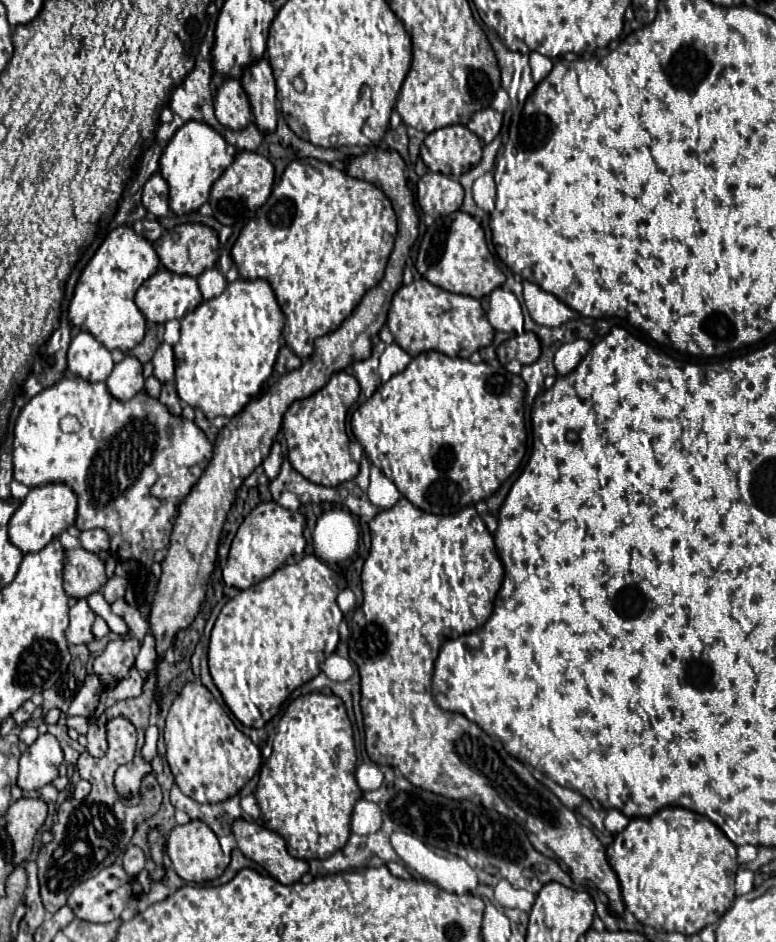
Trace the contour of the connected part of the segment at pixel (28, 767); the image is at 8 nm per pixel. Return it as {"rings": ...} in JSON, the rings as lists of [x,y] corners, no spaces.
{"rings":[[[51,733],[39,735],[39,739],[19,759],[17,785],[27,791],[49,785],[57,777],[57,765],[61,763],[63,751],[59,741]]]}

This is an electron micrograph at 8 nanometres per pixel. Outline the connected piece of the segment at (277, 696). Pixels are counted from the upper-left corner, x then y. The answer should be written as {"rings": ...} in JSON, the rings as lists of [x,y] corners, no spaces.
{"rings":[[[307,555],[295,565],[279,567],[271,577],[257,583],[257,589],[243,589],[225,603],[211,631],[208,666],[225,705],[245,727],[263,727],[297,687],[321,673],[321,663],[335,651],[339,641],[337,627],[343,613],[335,601],[337,593],[333,571],[315,555]]]}

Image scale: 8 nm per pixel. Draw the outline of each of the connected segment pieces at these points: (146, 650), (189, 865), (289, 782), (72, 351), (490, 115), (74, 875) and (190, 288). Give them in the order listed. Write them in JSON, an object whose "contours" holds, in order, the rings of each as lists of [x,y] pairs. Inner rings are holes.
{"contours":[[[[151,633],[145,635],[141,651],[137,653],[137,661],[135,661],[135,669],[141,673],[143,679],[147,679],[149,675],[155,673],[157,667],[157,651],[155,651],[155,637]]],[[[189,821],[187,825],[177,825],[167,839],[167,855],[171,857],[173,869],[177,871],[177,875],[191,883],[213,881],[221,877],[229,865],[229,857],[223,855],[217,835],[201,821]]],[[[309,693],[289,703],[277,727],[273,753],[264,760],[259,770],[255,799],[261,807],[263,825],[271,831],[277,831],[285,839],[287,851],[293,857],[305,859],[305,861],[327,859],[347,843],[351,833],[349,829],[351,813],[355,803],[363,795],[355,779],[356,761],[351,721],[347,717],[343,701],[337,695]]],[[[77,333],[67,351],[67,369],[85,381],[105,381],[113,371],[111,351],[105,349],[91,333]]],[[[491,107],[481,109],[481,111],[473,113],[471,121],[467,123],[467,129],[473,131],[483,143],[491,143],[501,129],[501,115],[497,111],[493,111]]],[[[115,717],[107,723],[107,741],[109,749],[105,757],[91,757],[91,755],[79,755],[77,769],[81,779],[87,779],[91,783],[91,793],[83,801],[67,799],[59,805],[59,819],[53,825],[53,841],[45,843],[39,849],[37,865],[39,865],[39,883],[41,883],[41,899],[49,913],[55,913],[59,907],[65,905],[67,895],[75,889],[77,883],[83,883],[85,879],[97,875],[97,871],[113,865],[113,861],[123,853],[125,845],[129,843],[125,835],[125,811],[127,807],[117,799],[115,787],[113,787],[113,775],[117,767],[129,763],[135,755],[137,745],[137,731],[135,727],[123,719]]],[[[159,269],[155,275],[151,275],[137,289],[137,295],[135,295],[137,307],[141,309],[141,313],[145,315],[145,319],[153,321],[153,323],[165,323],[169,319],[181,319],[189,311],[193,311],[201,301],[203,301],[203,295],[199,291],[199,285],[197,285],[195,277],[173,275],[171,271],[165,271],[165,269]]]]}

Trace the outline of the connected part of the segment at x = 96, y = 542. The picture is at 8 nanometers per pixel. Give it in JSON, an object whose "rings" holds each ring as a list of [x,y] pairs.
{"rings":[[[101,529],[83,531],[79,539],[81,539],[81,547],[95,553],[95,555],[109,549],[109,535],[105,531],[101,531]]]}

